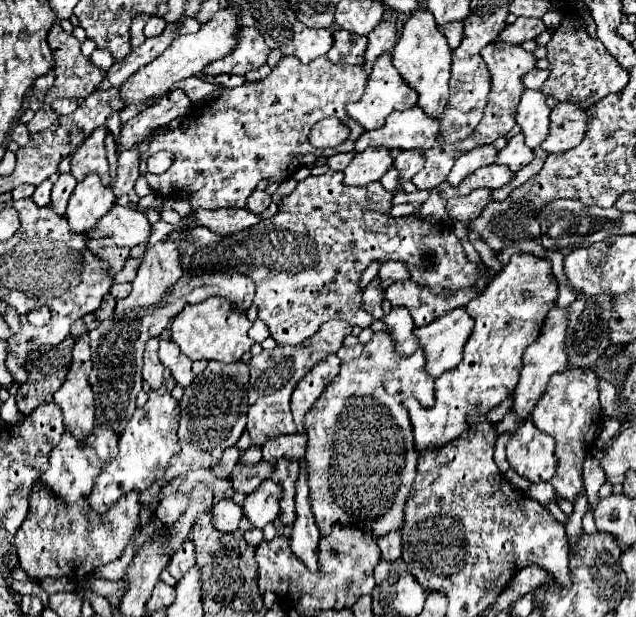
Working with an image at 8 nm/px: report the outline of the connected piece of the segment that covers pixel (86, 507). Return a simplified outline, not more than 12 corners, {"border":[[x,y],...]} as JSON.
{"border":[[36,482],[16,534],[34,582],[82,582],[138,524],[134,492],[96,514]]}

